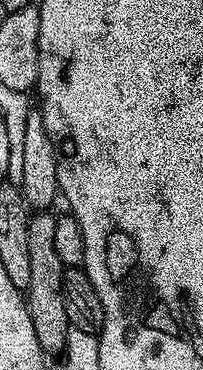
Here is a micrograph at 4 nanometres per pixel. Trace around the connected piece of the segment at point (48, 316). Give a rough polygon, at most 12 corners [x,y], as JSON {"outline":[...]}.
{"outline":[[57,216],[29,218],[27,303],[46,354],[65,350],[71,327],[63,265],[55,250]]}

